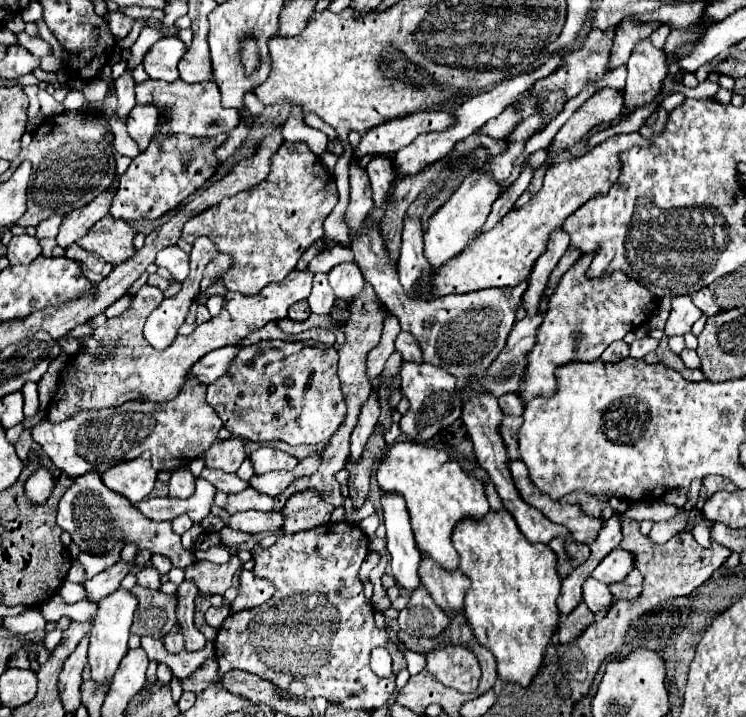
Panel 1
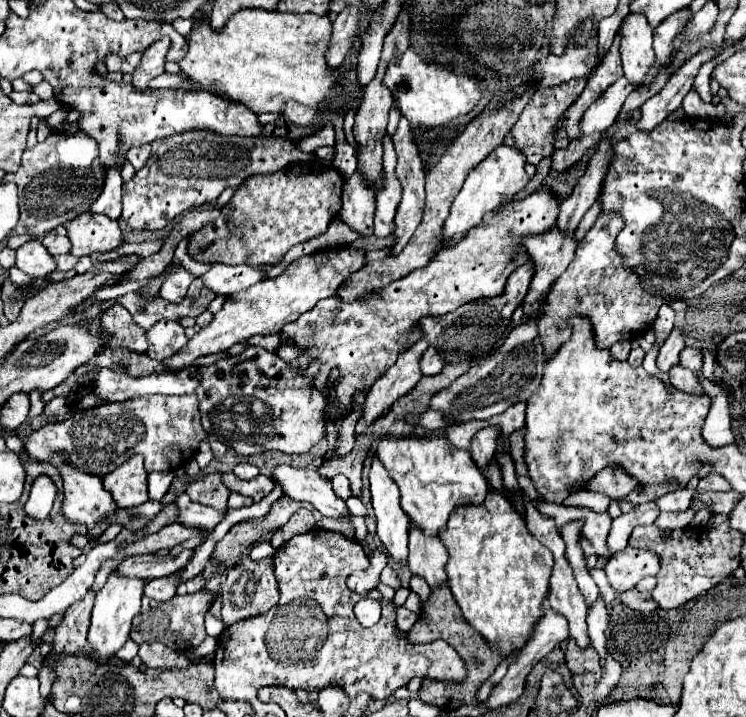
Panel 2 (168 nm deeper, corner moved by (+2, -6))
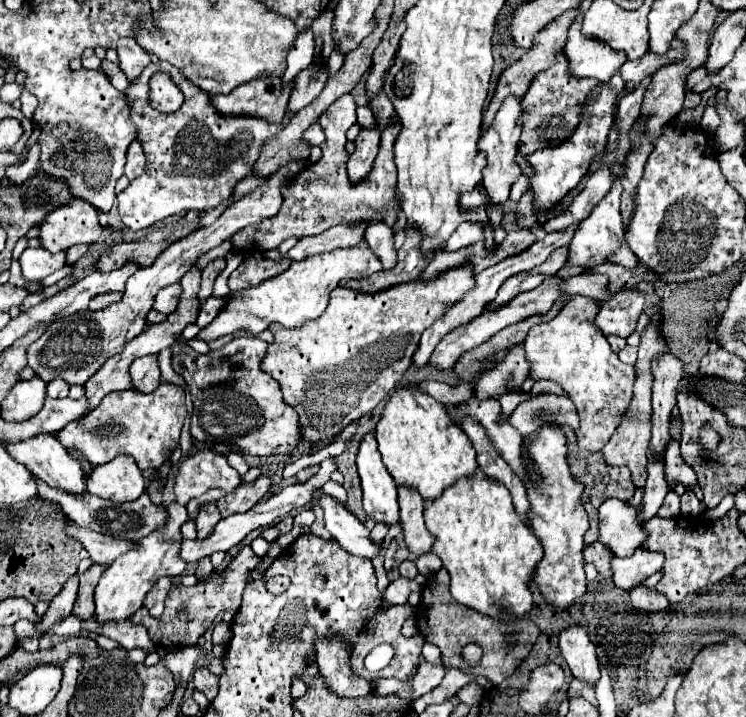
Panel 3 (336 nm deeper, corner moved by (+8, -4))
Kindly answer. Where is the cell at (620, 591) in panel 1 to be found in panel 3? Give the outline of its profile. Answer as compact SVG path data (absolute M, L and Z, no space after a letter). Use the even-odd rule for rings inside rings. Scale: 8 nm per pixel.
M636 586L628 590L628 596L630 596L630 604L642 612L660 612L668 608L668 600L656 590L650 590L646 586Z

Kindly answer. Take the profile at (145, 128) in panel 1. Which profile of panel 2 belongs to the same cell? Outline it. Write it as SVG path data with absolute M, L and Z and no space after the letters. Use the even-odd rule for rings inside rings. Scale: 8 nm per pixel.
M146 144L146 146L138 146L138 148L128 150L126 158L128 158L128 162L130 162L136 170L144 168L144 166L146 166L146 160L150 158L150 144Z

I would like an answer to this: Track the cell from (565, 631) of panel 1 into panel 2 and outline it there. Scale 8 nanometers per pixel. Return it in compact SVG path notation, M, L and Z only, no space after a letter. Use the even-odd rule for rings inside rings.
M570 638L568 640L568 650L566 650L566 666L572 674L584 674L584 672L592 672L594 678L598 680L600 676L600 664L598 664L598 654L592 646L584 650L578 650L576 642Z

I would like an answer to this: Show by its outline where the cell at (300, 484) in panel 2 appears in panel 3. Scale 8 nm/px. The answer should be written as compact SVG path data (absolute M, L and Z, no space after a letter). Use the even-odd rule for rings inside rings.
M320 492L318 504L324 510L326 530L334 536L334 540L342 548L362 558L374 558L378 554L380 546L370 540L370 532L364 528L364 524L346 506L342 506L334 496Z

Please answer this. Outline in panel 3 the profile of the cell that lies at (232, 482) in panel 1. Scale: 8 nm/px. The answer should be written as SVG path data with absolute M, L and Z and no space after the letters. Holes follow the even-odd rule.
M258 476L254 482L244 482L236 492L226 494L224 498L218 500L218 510L222 516L230 516L236 512L248 512L254 504L262 500L262 496L270 488L270 478Z

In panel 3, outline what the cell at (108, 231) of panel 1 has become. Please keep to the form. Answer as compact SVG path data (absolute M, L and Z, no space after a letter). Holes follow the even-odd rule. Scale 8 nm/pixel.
M70 200L40 224L40 242L50 252L68 250L74 244L94 244L102 234L96 208L84 200Z

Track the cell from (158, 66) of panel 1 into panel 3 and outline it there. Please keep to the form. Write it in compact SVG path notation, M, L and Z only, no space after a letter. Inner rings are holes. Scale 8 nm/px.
M120 38L116 50L120 56L120 68L128 80L136 80L150 64L150 54L136 42L136 38Z

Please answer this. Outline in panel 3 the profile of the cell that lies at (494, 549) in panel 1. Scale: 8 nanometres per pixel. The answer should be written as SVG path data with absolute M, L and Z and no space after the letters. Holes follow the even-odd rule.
M478 470L472 480L456 482L432 504L424 504L424 500L410 488L398 488L398 504L408 550L416 556L430 550L436 552L442 566L450 572L450 594L456 602L490 618L508 612L512 622L532 610L528 582L542 560L544 548L534 532L520 520L520 516L516 516L510 492L504 484L488 480L488 476Z

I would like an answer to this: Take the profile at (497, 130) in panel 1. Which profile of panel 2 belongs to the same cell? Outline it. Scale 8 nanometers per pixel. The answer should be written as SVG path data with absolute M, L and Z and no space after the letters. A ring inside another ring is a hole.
M578 78L578 80L570 80L568 84L538 90L526 104L524 112L520 114L518 122L514 124L514 128L510 130L510 134L506 136L504 142L522 150L522 154L528 158L528 164L536 166L540 160L548 158L552 154L552 134L556 130L556 124L562 118L562 114L570 108L570 102L574 102L574 98L578 98L578 94L582 94L584 86L586 86L586 78Z

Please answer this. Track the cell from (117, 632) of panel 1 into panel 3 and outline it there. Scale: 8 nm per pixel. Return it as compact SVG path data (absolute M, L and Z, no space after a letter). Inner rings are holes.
M168 504L168 524L164 530L160 532L152 532L150 536L138 540L138 548L126 552L124 556L118 556L102 574L96 592L94 592L94 604L96 604L96 612L94 618L100 624L108 624L108 622L120 622L130 618L144 602L146 592L152 588L152 584L160 578L160 576L180 576L186 568L186 564L178 558L178 550L180 550L180 526L188 520L188 512L186 506L180 504Z

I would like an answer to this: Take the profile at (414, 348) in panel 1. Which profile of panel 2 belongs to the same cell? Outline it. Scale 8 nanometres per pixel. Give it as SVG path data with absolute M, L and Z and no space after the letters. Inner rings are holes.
M430 346L426 350L426 354L422 356L422 372L424 376L436 376L442 372L442 368L446 366L446 362L442 362L442 358L438 356L438 350L434 350L434 346Z

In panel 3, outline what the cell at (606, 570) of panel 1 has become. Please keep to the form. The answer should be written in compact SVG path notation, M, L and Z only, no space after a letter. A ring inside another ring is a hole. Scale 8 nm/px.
M638 548L628 558L612 558L612 580L622 590L634 588L650 574L660 572L662 562L664 562L664 554Z

